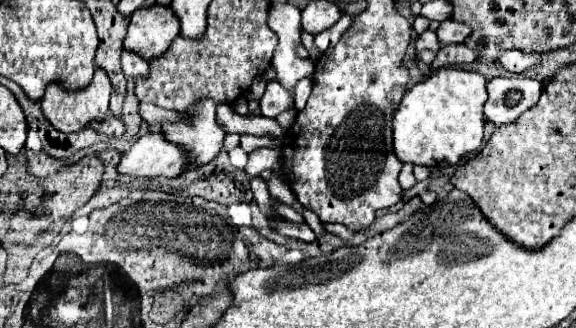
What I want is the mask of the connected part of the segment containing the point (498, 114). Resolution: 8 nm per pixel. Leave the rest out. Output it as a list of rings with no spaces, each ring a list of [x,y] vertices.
[[[494,77],[488,81],[486,119],[496,125],[514,123],[540,97],[542,85],[528,77]]]

